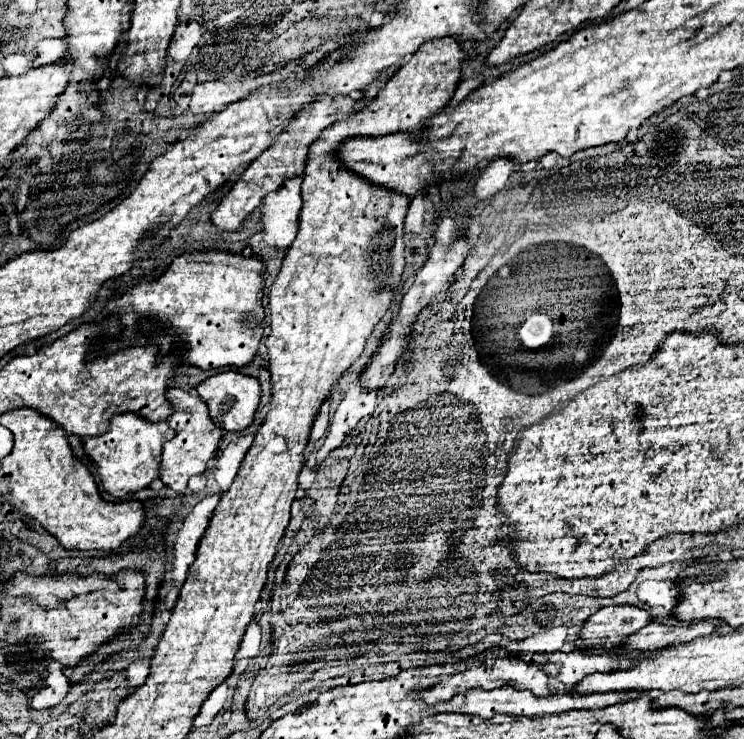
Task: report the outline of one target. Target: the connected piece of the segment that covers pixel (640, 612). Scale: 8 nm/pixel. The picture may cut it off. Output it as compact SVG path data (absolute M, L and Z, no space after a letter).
M630 604L602 608L586 620L576 646L580 650L592 648L598 652L606 652L612 646L622 644L628 636L644 628L648 622L652 622L652 616L646 608Z

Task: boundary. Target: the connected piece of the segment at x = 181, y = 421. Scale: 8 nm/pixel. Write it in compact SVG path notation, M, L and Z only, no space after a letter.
M170 388L168 398L174 404L176 412L174 416L168 418L168 426L176 430L176 436L164 444L164 456L162 456L162 466L160 466L160 480L172 488L178 494L184 494L188 490L188 480L190 476L202 474L208 466L208 460L218 452L218 442L224 436L224 430L216 426L210 416L206 404L198 396L190 396L184 390Z

